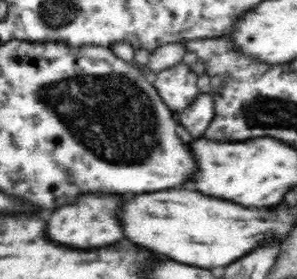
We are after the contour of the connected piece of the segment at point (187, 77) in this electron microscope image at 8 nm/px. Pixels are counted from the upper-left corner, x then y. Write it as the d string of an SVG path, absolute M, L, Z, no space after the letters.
M178 61L157 72L156 88L171 109L178 114L199 93L196 85L197 78L196 72L186 62Z

